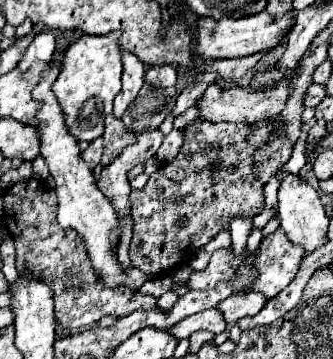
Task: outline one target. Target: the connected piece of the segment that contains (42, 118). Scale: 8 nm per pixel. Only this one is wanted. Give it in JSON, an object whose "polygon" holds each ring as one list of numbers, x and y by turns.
{"polygon":[[58,54,58,58,50,64,50,68,42,74,40,82,36,84,36,90,32,90,32,98,40,104,40,108,36,112,40,154,50,168,50,174,54,178,54,190,58,194,58,224,64,228,74,228,76,232,82,234,82,238,86,242,86,250,88,250,90,260,92,260,92,266,100,274,100,280,104,284,108,284,108,286,124,284,136,292,140,288,140,284,144,284,148,280,148,276,140,270,134,270,134,268,124,272,116,254,112,254,110,240,112,240,112,234,116,232,116,226,118,226,116,212,112,210,112,204,108,202,108,198,104,198,104,194,98,190,94,172,84,164,84,160,80,156,78,140,68,132,64,112,60,110,60,104,50,90,50,86,58,78,60,70,62,70,62,54]]}

